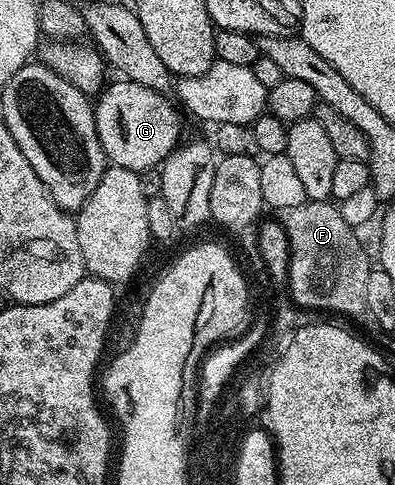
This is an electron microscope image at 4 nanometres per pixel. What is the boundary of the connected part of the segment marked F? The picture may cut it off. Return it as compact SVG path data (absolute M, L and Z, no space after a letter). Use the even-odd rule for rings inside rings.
M331 199L326 200L310 200L302 202L302 206L290 206L286 210L278 213L278 219L282 230L286 230L286 238L290 238L290 262L288 263L287 270L287 285L286 292L289 292L290 300L301 310L308 310L308 308L321 308L324 312L341 312L344 316L349 316L352 320L357 320L358 323L364 324L370 320L370 313L366 306L366 278L370 278L372 269L374 267L373 261L368 261L368 256L362 249L356 245L354 237L354 230L346 222L346 218L342 218L339 207Z

